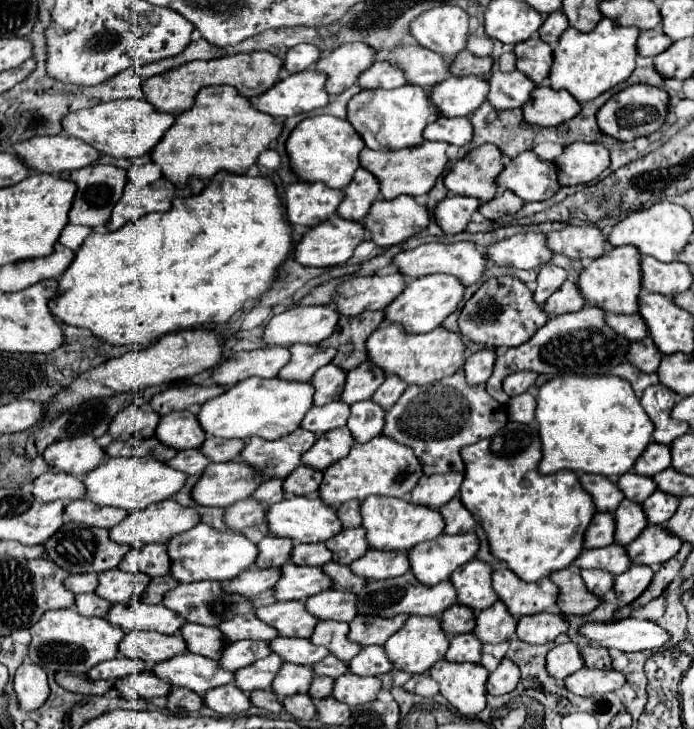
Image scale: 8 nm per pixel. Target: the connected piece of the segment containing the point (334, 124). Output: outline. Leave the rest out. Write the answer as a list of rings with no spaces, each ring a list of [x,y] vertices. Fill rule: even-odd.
[[[315,115],[303,119],[287,139],[293,173],[301,181],[321,181],[327,187],[343,189],[351,183],[353,173],[359,169],[359,151],[365,147],[363,139],[347,119],[333,115]]]

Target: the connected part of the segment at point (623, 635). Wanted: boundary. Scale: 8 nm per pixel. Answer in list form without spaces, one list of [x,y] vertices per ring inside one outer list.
[[[627,617],[615,621],[589,621],[579,627],[579,635],[605,649],[643,651],[659,649],[669,641],[669,635],[649,619]]]

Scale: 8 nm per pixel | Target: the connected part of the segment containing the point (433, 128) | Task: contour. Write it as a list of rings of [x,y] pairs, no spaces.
[[[441,117],[435,123],[427,125],[423,131],[425,139],[429,141],[447,141],[451,145],[467,145],[473,139],[473,125],[467,117]]]

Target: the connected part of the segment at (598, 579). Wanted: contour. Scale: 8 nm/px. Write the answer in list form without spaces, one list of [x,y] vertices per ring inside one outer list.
[[[581,569],[579,571],[583,577],[585,587],[589,587],[589,591],[597,597],[603,597],[605,593],[609,593],[613,589],[613,577],[607,571],[589,571],[589,569]]]

